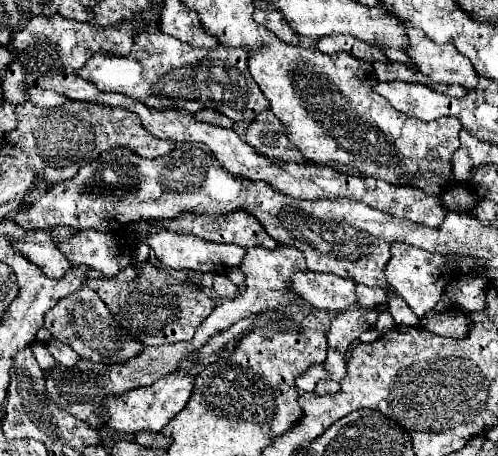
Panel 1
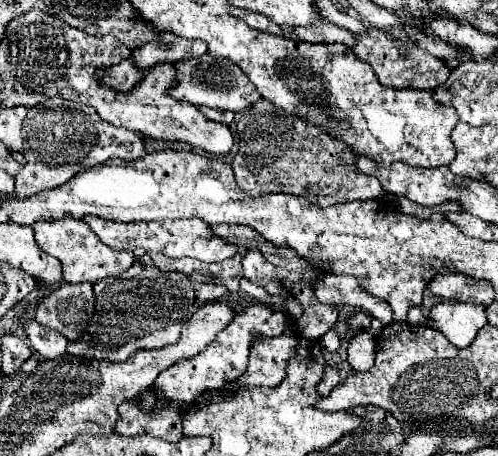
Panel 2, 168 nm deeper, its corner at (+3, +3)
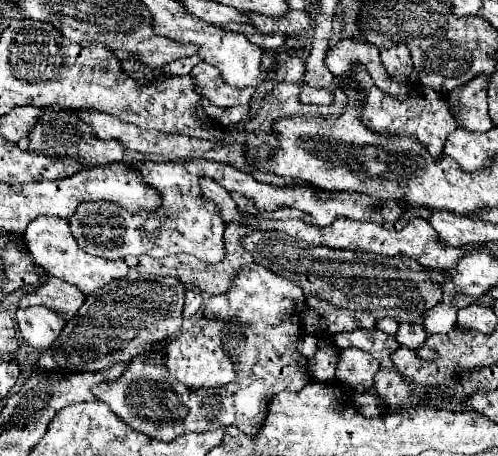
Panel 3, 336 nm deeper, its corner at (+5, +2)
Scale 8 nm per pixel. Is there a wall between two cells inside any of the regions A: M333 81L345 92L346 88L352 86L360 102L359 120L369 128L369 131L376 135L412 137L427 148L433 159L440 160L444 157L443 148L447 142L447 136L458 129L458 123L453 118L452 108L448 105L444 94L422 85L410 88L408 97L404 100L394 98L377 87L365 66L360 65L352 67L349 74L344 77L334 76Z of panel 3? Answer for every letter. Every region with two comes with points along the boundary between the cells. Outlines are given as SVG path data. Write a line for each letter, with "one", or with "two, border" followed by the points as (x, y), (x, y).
A: one

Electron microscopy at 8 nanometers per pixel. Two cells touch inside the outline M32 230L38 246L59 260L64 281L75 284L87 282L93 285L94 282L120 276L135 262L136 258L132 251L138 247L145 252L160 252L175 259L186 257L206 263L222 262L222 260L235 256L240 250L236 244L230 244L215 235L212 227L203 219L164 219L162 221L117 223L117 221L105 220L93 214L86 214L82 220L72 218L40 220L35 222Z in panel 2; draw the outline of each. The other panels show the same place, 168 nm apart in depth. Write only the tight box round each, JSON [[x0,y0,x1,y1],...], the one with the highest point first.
[[84,214,239,262],[32,219,136,285]]

